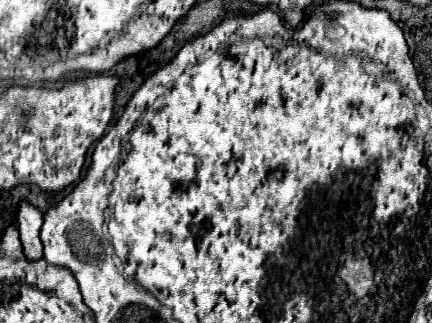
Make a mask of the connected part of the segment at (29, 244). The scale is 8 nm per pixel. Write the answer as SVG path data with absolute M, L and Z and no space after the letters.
M20 203L18 207L18 231L24 245L24 255L28 261L42 259L42 241L40 241L40 227L44 223L42 213L32 207L30 203Z

